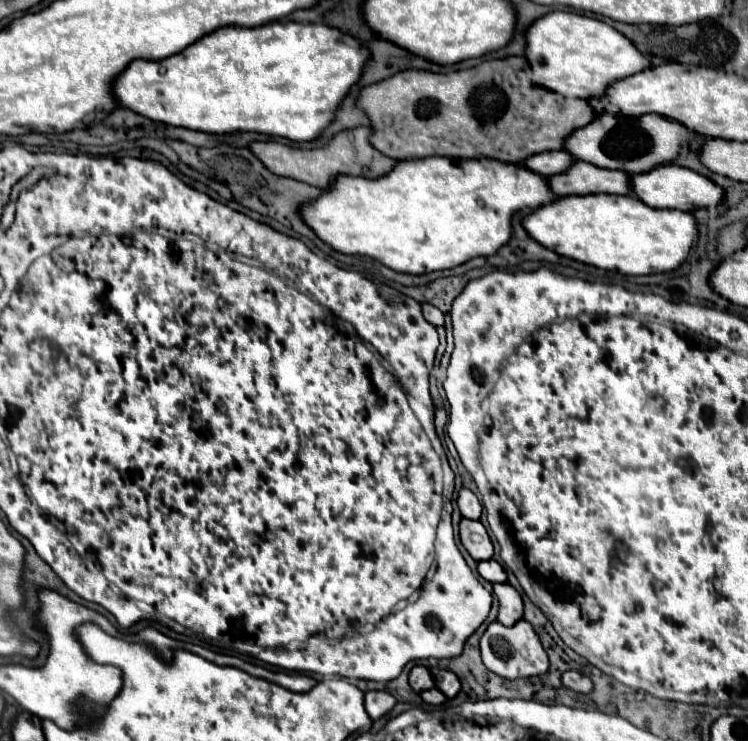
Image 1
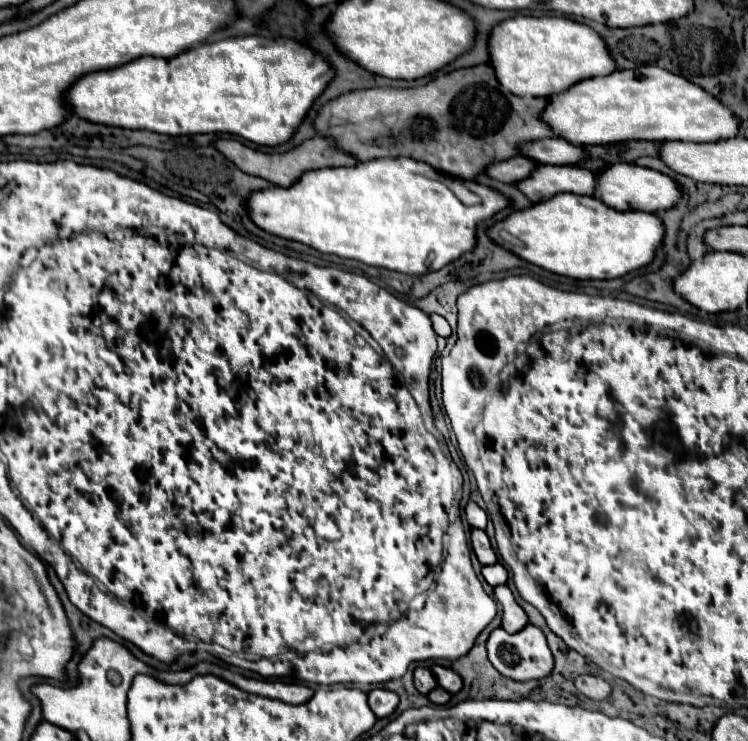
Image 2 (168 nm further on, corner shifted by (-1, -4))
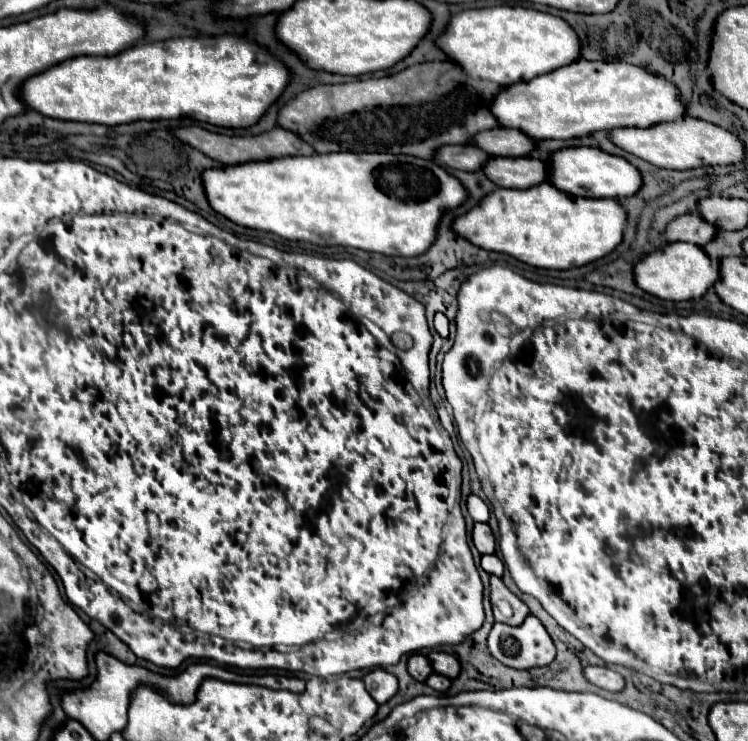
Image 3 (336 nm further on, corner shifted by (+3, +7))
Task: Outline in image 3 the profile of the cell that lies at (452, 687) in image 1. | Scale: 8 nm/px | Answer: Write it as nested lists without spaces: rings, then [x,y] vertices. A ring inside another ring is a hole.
[[[430,652],[428,658],[430,658],[430,664],[432,664],[434,672],[438,672],[442,676],[448,676],[450,680],[454,680],[458,676],[460,662],[454,656],[450,656],[446,652]]]

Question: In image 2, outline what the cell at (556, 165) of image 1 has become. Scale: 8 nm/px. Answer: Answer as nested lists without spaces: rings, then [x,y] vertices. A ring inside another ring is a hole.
[[[516,155],[516,157],[510,157],[502,163],[492,163],[490,167],[484,169],[484,173],[496,181],[502,181],[502,183],[516,183],[524,177],[528,177],[528,173],[536,167],[534,161],[522,157],[522,155]]]

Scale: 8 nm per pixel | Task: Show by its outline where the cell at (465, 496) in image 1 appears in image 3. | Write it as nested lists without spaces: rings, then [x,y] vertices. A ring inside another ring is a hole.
[[[470,494],[468,500],[466,500],[466,508],[468,508],[468,514],[472,516],[474,522],[488,522],[488,518],[490,518],[490,510],[488,510],[486,502],[480,500],[478,496]]]

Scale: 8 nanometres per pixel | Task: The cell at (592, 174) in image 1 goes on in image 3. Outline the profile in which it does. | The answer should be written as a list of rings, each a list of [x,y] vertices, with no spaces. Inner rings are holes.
[[[490,158],[490,162],[484,166],[486,176],[496,182],[502,188],[532,188],[548,180],[548,164],[536,158]]]

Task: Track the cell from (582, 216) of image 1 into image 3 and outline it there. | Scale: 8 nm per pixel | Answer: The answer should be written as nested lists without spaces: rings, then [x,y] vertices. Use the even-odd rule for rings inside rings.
[[[542,182],[530,190],[500,188],[492,194],[488,194],[480,202],[480,206],[472,208],[468,214],[454,220],[454,230],[484,250],[510,254],[530,266],[552,268],[552,270],[570,270],[570,268],[578,268],[578,266],[590,264],[594,260],[600,260],[600,258],[608,256],[610,252],[614,252],[616,246],[624,238],[626,220],[628,220],[628,214],[616,198],[582,198],[582,196],[562,192],[550,182]]]

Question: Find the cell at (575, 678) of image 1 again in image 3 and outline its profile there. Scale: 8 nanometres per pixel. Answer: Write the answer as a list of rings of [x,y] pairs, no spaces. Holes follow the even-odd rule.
[[[586,666],[582,672],[586,674],[586,680],[598,688],[610,692],[620,692],[624,688],[624,678],[606,666]]]

